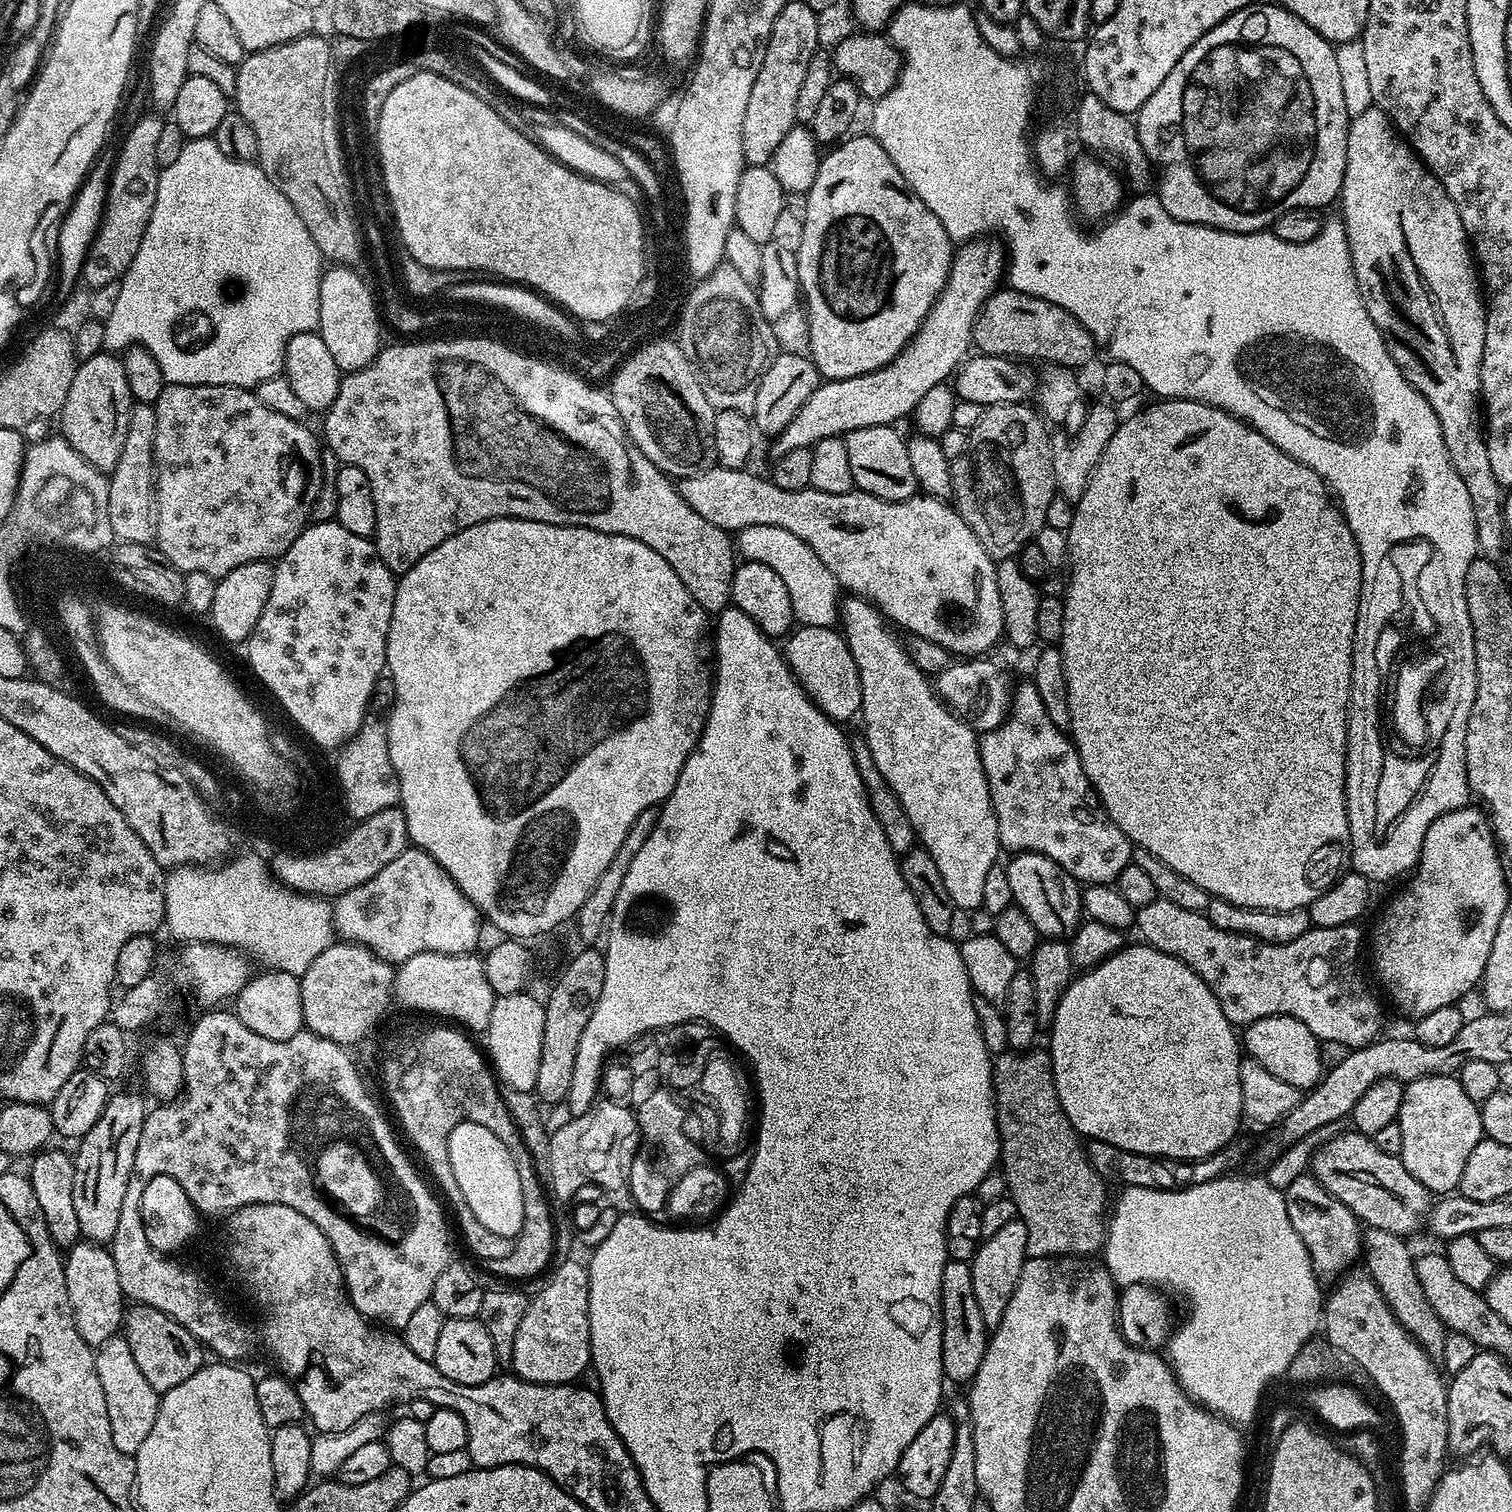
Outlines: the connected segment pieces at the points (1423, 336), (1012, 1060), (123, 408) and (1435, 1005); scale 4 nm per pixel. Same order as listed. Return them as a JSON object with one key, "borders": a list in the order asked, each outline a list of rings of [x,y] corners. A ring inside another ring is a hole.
{"borders":[[[[1370,107],[1362,110],[1362,114],[1351,117],[1348,121],[1348,145],[1346,146],[1346,174],[1340,187],[1338,205],[1344,213],[1342,219],[1346,238],[1348,239],[1348,249],[1350,258],[1354,266],[1356,281],[1360,287],[1360,293],[1364,299],[1366,310],[1370,318],[1374,318],[1374,326],[1387,338],[1388,349],[1406,382],[1430,402],[1434,414],[1438,414],[1438,422],[1442,426],[1442,438],[1446,442],[1446,450],[1450,454],[1450,462],[1454,470],[1458,470],[1458,478],[1462,478],[1462,483],[1466,485],[1466,494],[1470,494],[1470,502],[1474,506],[1474,522],[1476,523],[1476,546],[1479,555],[1483,559],[1493,562],[1500,562],[1504,556],[1504,539],[1506,533],[1504,530],[1504,493],[1505,489],[1500,487],[1500,483],[1494,478],[1494,473],[1490,467],[1490,458],[1486,455],[1486,446],[1484,445],[1485,429],[1482,427],[1482,397],[1480,394],[1480,363],[1482,362],[1482,350],[1486,342],[1486,296],[1482,291],[1482,280],[1478,275],[1478,265],[1473,257],[1472,249],[1468,242],[1468,235],[1462,226],[1462,218],[1442,182],[1433,172],[1420,161],[1419,156],[1412,150],[1412,145],[1404,139],[1396,130],[1395,124],[1386,113],[1378,107]]],[[[1008,1050],[1005,1051],[1005,1056],[997,1055],[992,1065],[992,1089],[996,1095],[996,1121],[1000,1131],[998,1164],[1002,1169],[1007,1195],[1014,1202],[1016,1215],[1028,1231],[1029,1257],[1088,1258],[1104,1247],[1106,1209],[1110,1204],[1107,1192],[1109,1189],[1106,1181],[1094,1170],[1094,1166],[1090,1166],[1082,1137],[1074,1130],[1074,1126],[1070,1126],[1070,1118],[1066,1118],[1058,1102],[1058,1090],[1054,1090],[1052,1081],[1052,1059],[1047,1051],[1036,1051]]],[[[107,350],[94,354],[94,358],[86,358],[76,365],[74,382],[70,382],[66,402],[58,414],[59,435],[70,442],[70,446],[74,446],[74,450],[78,450],[78,454],[90,462],[90,466],[111,474],[118,466],[118,458],[122,458],[133,403],[123,359]]],[[[1465,806],[1453,812],[1444,812],[1426,830],[1426,838],[1422,842],[1420,851],[1420,863],[1416,865],[1411,873],[1412,881],[1408,884],[1408,892],[1400,892],[1384,908],[1384,913],[1376,920],[1376,929],[1372,932],[1372,964],[1376,967],[1376,972],[1380,975],[1380,980],[1384,983],[1386,991],[1392,995],[1392,1000],[1411,1018],[1419,1018],[1432,1013],[1433,1010],[1442,1010],[1442,1006],[1451,1004],[1459,1005],[1460,999],[1479,985],[1484,979],[1486,962],[1490,958],[1490,950],[1494,946],[1494,934],[1498,934],[1498,922],[1502,922],[1502,914],[1506,906],[1510,903],[1508,896],[1508,876],[1504,873],[1506,861],[1500,851],[1500,845],[1496,842],[1496,835],[1492,833],[1492,821],[1488,819],[1488,813],[1483,807]]]]}

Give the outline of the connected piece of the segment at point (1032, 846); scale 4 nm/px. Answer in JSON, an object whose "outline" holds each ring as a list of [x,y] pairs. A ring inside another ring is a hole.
{"outline":[[[1030,682],[1024,684],[1017,683],[1012,694],[1012,705],[1008,707],[1007,718],[1000,723],[997,728],[983,733],[979,737],[980,757],[982,758],[982,770],[986,770],[986,782],[990,786],[990,798],[994,806],[994,814],[998,818],[998,838],[1000,839],[1001,849],[1005,853],[1015,854],[1018,852],[1037,852],[1062,866],[1062,870],[1070,873],[1081,885],[1090,884],[1112,884],[1122,874],[1122,870],[1127,864],[1132,863],[1132,853],[1134,845],[1122,830],[1106,814],[1106,810],[1100,804],[1100,799],[1096,797],[1096,792],[1092,788],[1092,783],[1086,778],[1086,770],[1082,770],[1082,762],[1078,758],[1076,745],[1072,743],[1069,733],[1065,729],[1054,726],[1050,722],[1050,714],[1046,714],[1046,706],[1042,706],[1042,698],[1038,695],[1038,690]]]}

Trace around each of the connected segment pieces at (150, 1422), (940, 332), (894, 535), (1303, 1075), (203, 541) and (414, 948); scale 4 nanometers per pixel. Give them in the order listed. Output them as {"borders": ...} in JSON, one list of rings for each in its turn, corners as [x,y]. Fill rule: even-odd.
{"borders":[[[[123,1334],[100,1344],[95,1354],[98,1382],[102,1382],[102,1394],[106,1394],[106,1414],[110,1414],[110,1435],[114,1438],[114,1446],[118,1446],[122,1454],[135,1457],[154,1427],[154,1418],[158,1418],[161,1393],[156,1392],[154,1386],[146,1382],[142,1370],[138,1370],[138,1362],[134,1362],[134,1354],[130,1354],[130,1342],[126,1342]]],[[[985,234],[974,240],[963,241],[955,249],[952,265],[948,271],[948,281],[940,291],[940,297],[934,302],[930,314],[926,314],[926,318],[920,323],[916,337],[889,364],[861,376],[824,380],[818,385],[814,394],[810,394],[810,398],[802,402],[802,410],[798,410],[794,418],[790,418],[786,430],[782,430],[779,436],[775,437],[777,457],[785,456],[790,450],[811,448],[822,438],[831,436],[842,438],[848,432],[869,428],[875,424],[899,425],[898,422],[903,416],[911,417],[915,413],[918,402],[922,402],[923,396],[926,395],[926,390],[934,390],[934,386],[945,383],[959,369],[972,348],[974,318],[980,313],[982,305],[992,297],[993,292],[1001,287],[1006,276],[1006,249],[999,239],[992,239],[996,238]]],[[[717,466],[693,476],[683,477],[679,481],[678,487],[682,498],[686,498],[687,504],[699,516],[706,518],[706,522],[714,522],[714,526],[718,526],[726,533],[739,534],[744,528],[752,526],[776,526],[790,531],[795,537],[800,538],[806,546],[810,546],[810,549],[814,550],[814,554],[822,560],[822,564],[826,566],[827,570],[830,570],[830,574],[834,576],[839,587],[845,593],[869,600],[882,613],[884,619],[895,625],[897,629],[905,628],[908,634],[936,642],[960,658],[983,657],[985,654],[991,653],[988,651],[996,643],[1001,643],[1004,635],[1004,623],[1002,622],[1002,598],[998,598],[997,561],[985,550],[980,539],[974,534],[974,530],[970,530],[970,526],[966,526],[966,522],[956,513],[956,509],[951,503],[923,494],[917,494],[905,500],[883,500],[882,498],[874,498],[874,494],[866,494],[859,490],[853,490],[846,494],[826,494],[811,486],[802,490],[782,490],[782,486],[775,484],[767,475],[755,476],[754,473],[748,471],[744,468]]],[[[1271,1016],[1258,1018],[1258,1022],[1247,1025],[1242,1032],[1242,1048],[1251,1059],[1258,1061],[1274,1078],[1290,1082],[1290,1086],[1301,1090],[1311,1090],[1320,1082],[1326,1069],[1320,1057],[1320,1041],[1298,1018]]],[[[165,383],[160,389],[160,397],[154,402],[156,409],[156,429],[154,430],[154,458],[156,459],[156,483],[154,485],[154,544],[159,555],[181,574],[185,572],[201,572],[217,578],[230,574],[230,570],[238,570],[246,562],[267,560],[275,562],[302,534],[302,530],[310,523],[312,507],[322,490],[324,481],[324,458],[322,444],[307,428],[307,423],[286,418],[286,414],[278,414],[278,410],[270,410],[258,402],[255,391],[234,386],[218,386],[217,384],[170,384]]],[[[410,846],[390,866],[378,870],[370,882],[362,886],[354,886],[346,894],[335,897],[333,907],[333,922],[335,935],[341,941],[362,944],[369,948],[378,958],[387,960],[393,966],[399,966],[404,960],[413,958],[423,952],[437,952],[446,955],[465,955],[473,951],[472,948],[480,940],[480,924],[482,917],[476,905],[462,894],[462,890],[438,866],[430,854],[426,854],[421,848]]]]}

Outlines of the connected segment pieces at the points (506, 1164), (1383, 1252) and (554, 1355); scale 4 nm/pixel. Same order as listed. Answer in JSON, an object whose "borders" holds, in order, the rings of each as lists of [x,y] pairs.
{"borders":[[[[464,1120],[458,1126],[454,1126],[454,1130],[450,1130],[448,1149],[450,1150],[450,1166],[454,1170],[454,1179],[458,1181],[458,1187],[462,1190],[462,1198],[466,1198],[466,1206],[470,1206],[474,1218],[478,1218],[478,1222],[482,1222],[482,1226],[486,1226],[486,1230],[491,1230],[493,1234],[502,1234],[502,1238],[514,1238],[518,1235],[524,1225],[522,1178],[518,1178],[518,1166],[514,1166],[514,1158],[510,1158],[510,1150],[506,1146],[506,1142],[502,1138],[498,1138],[498,1134],[494,1134],[494,1130],[486,1130],[486,1126],[478,1126],[478,1122],[466,1122]]],[[[1365,1227],[1362,1232],[1362,1264],[1364,1260],[1368,1267],[1367,1275],[1386,1298],[1394,1318],[1398,1318],[1400,1325],[1425,1348],[1429,1356],[1439,1358],[1446,1329],[1442,1318],[1434,1314],[1434,1306],[1430,1306],[1430,1301],[1426,1299],[1422,1282],[1418,1282],[1416,1256],[1408,1249],[1408,1243],[1405,1237],[1396,1236],[1393,1232]]],[[[569,1258],[556,1264],[551,1272],[545,1289],[529,1299],[526,1318],[522,1318],[522,1326],[518,1326],[518,1334],[514,1338],[511,1371],[531,1384],[570,1384],[579,1381],[592,1362],[588,1269],[576,1258]]]]}

